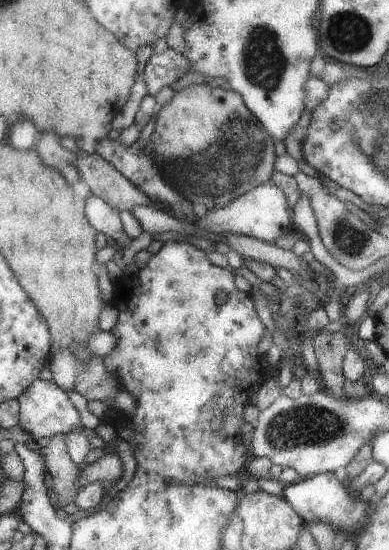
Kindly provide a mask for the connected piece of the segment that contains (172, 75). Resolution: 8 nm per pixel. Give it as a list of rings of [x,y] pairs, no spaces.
[[[169,48],[162,54],[154,53],[141,74],[146,81],[149,95],[155,97],[162,89],[173,85],[189,71],[192,71],[192,67],[185,54]]]

